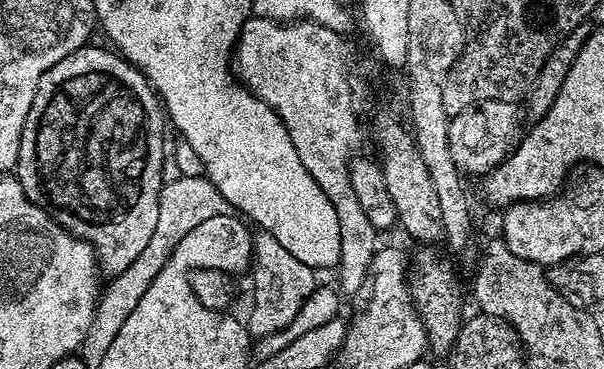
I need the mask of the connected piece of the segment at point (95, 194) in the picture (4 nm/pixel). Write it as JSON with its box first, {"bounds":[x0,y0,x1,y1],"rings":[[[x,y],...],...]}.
{"bounds":[16,46,168,278],"rings":[[[83,46],[72,54],[68,54],[40,78],[36,86],[36,94],[32,98],[32,110],[28,110],[28,118],[24,122],[24,130],[20,138],[16,179],[32,203],[46,211],[65,232],[71,232],[77,240],[90,245],[101,275],[103,272],[103,277],[109,278],[128,270],[128,266],[136,262],[140,250],[144,250],[144,246],[148,246],[148,242],[152,239],[152,230],[156,227],[156,214],[158,213],[158,195],[163,186],[161,168],[164,153],[162,151],[166,148],[165,136],[166,128],[168,132],[168,120],[154,89],[146,83],[146,77],[133,64],[123,60],[117,51],[109,47],[106,47],[107,49],[90,47]]]}

